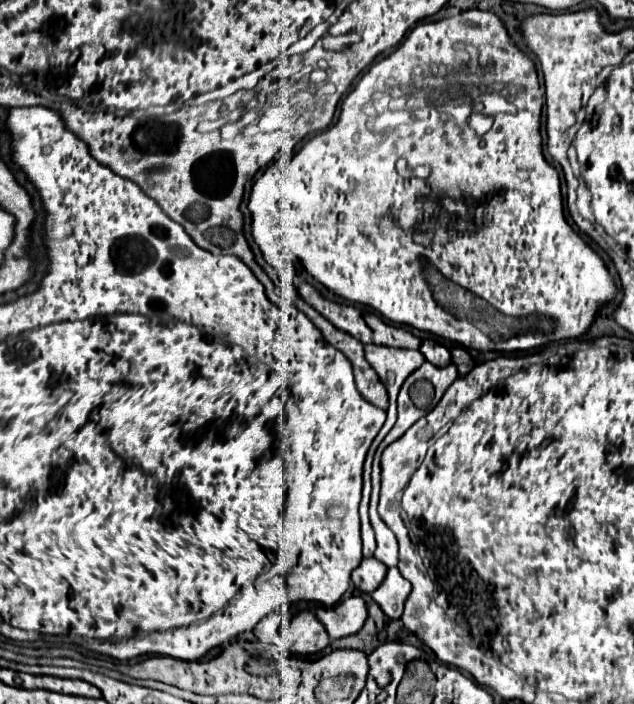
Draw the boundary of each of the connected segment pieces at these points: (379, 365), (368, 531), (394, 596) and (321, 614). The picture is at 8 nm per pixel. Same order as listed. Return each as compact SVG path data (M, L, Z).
M364 345L364 353L366 353L366 361L384 383L388 391L388 403L390 403L386 409L388 417L382 425L384 429L380 429L378 437L372 443L372 451L374 451L378 443L384 439L386 427L392 427L396 423L396 397L402 383L410 373L414 373L424 363L424 357L420 355L420 351L392 349L392 347L380 347L380 345Z
M362 495L362 501L360 501L360 527L362 527L362 555L364 557L370 557L376 549L376 539L374 539L374 531L370 527L370 521L368 521L368 495Z
M392 567L392 571L386 573L386 579L382 585L372 593L372 599L380 605L386 617L390 619L400 619L400 611L404 609L404 599L408 597L410 583Z
M350 597L330 609L318 607L316 617L324 625L330 639L340 639L340 637L348 637L348 635L358 633L368 617L368 611L366 611L366 605L360 597Z

